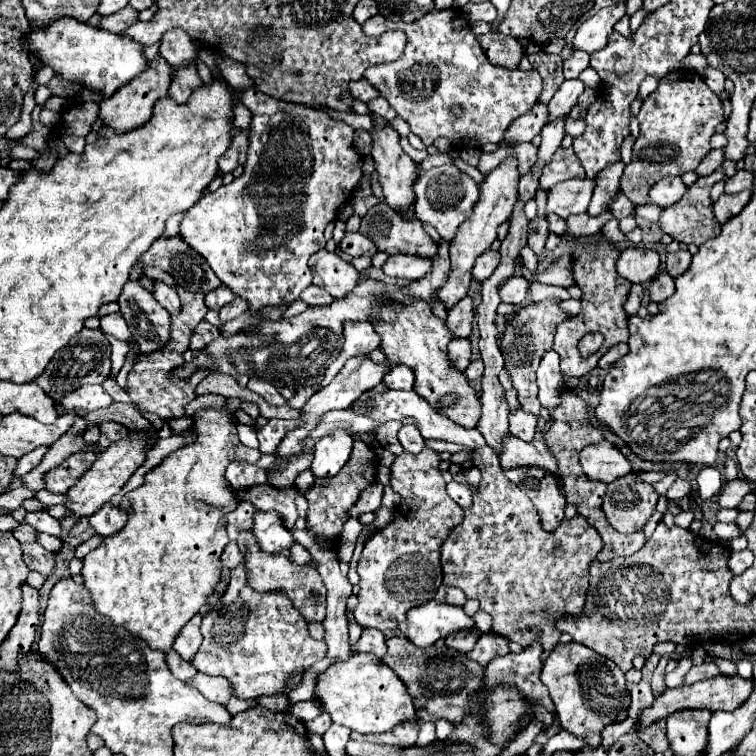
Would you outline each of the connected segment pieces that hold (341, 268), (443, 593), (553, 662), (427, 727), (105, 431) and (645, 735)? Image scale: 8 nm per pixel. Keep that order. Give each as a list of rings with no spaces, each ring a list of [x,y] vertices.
[[[320,249],[310,257],[310,269],[314,275],[312,283],[324,287],[336,299],[342,299],[348,291],[352,291],[360,279],[360,273],[352,263],[326,249]]]
[[[442,585],[442,587],[438,589],[436,599],[438,599],[438,601],[442,601],[442,603],[460,605],[460,607],[468,601],[468,599],[466,599],[466,595],[464,595],[460,589],[456,589],[456,587],[446,587],[446,585]]]
[[[574,641],[558,643],[554,647],[554,651],[544,661],[540,679],[550,691],[562,729],[586,741],[590,747],[598,747],[602,743],[604,727],[608,723],[614,723],[618,713],[630,707],[626,677],[616,667],[616,663]]]
[[[422,723],[416,747],[428,747],[434,739],[436,739],[436,735],[434,735],[434,723]]]
[[[106,421],[106,423],[100,423],[100,441],[98,445],[102,449],[106,449],[110,443],[116,443],[116,441],[122,441],[124,437],[128,437],[128,429],[120,423],[112,423],[112,421]]]
[[[658,719],[656,723],[650,723],[650,725],[638,725],[636,727],[636,733],[654,751],[664,753],[670,747],[668,745],[668,739],[666,739],[666,723],[664,723],[664,719]]]

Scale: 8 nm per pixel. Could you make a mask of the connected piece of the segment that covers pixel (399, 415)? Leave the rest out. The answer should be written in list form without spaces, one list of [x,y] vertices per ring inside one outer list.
[[[388,389],[386,393],[376,393],[376,395],[372,395],[372,399],[368,399],[364,409],[366,409],[366,415],[378,423],[400,421],[404,425],[408,425],[408,423],[416,425],[424,439],[444,439],[444,441],[452,441],[452,443],[460,443],[460,445],[468,445],[468,447],[484,447],[486,445],[486,441],[478,429],[464,429],[464,427],[456,425],[446,415],[440,415],[438,411],[434,411],[430,407],[430,403],[426,399],[422,399],[416,391]]]

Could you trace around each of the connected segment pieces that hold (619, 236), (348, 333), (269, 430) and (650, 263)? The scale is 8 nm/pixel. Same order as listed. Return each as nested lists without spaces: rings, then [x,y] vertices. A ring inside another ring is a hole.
[[[610,219],[610,221],[602,227],[602,235],[608,237],[610,241],[614,241],[614,243],[622,243],[622,241],[626,241],[626,235],[620,231],[616,219]]]
[[[348,321],[344,323],[344,347],[342,347],[342,353],[340,357],[330,365],[328,369],[328,375],[324,375],[322,383],[318,385],[320,389],[326,387],[330,383],[330,379],[342,369],[342,365],[346,363],[348,357],[356,357],[356,355],[366,355],[370,353],[372,349],[380,347],[380,335],[376,333],[374,325],[372,323],[362,323],[362,321]]]
[[[268,419],[266,425],[258,429],[258,441],[262,453],[276,453],[278,443],[284,439],[284,435],[296,427],[296,421],[282,421],[282,419]]]
[[[628,247],[620,253],[616,271],[632,283],[650,283],[660,273],[660,255],[650,249]]]

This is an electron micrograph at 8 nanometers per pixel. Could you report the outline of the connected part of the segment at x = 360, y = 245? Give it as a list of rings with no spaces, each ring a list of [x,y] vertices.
[[[350,231],[344,235],[344,239],[340,241],[338,247],[342,253],[346,253],[350,257],[360,257],[360,255],[374,257],[378,251],[376,245],[368,237],[364,237],[362,233],[350,233]]]

